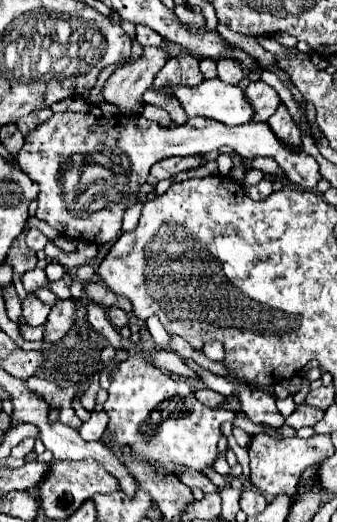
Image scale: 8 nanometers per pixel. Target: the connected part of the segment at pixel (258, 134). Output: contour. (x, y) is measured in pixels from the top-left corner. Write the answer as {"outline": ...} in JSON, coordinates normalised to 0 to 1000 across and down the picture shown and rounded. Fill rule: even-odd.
{"outline":[[[163,216],[145,232],[122,236],[92,259],[74,259],[74,278],[50,297],[56,320],[116,351],[116,397],[110,397],[110,416],[139,423],[151,435],[163,435],[181,450],[252,462],[252,466],[288,466],[306,469],[329,458],[341,458],[359,446],[359,423],[371,404],[407,389],[412,377],[395,377],[412,370],[412,358],[436,347],[448,320],[490,305],[490,301],[519,301],[519,297],[579,297],[614,285],[691,285],[715,301],[804,301],[828,312],[840,324],[840,335],[887,354],[893,362],[935,362],[953,331],[947,331],[947,312],[899,293],[899,285],[875,285],[852,274],[840,274],[798,236],[733,236],[733,239],[703,239],[680,243],[668,236],[650,236],[638,228],[608,228],[608,224],[555,224],[549,236],[519,236],[507,232],[501,243],[484,243],[460,232],[436,232],[418,220],[341,220],[341,224],[282,224],[270,216]],[[223,320],[240,320],[240,354],[246,370],[228,374],[223,385]]]}

